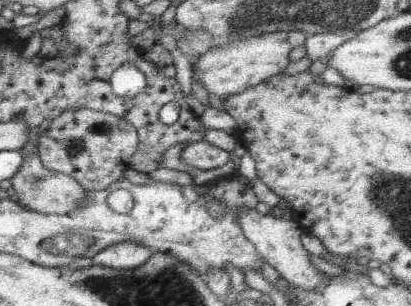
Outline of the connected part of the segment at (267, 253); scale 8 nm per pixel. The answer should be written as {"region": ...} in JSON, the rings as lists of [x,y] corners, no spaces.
{"region":[[[249,208],[239,210],[236,221],[247,240],[256,246],[264,262],[274,267],[289,285],[305,290],[315,290],[321,280],[327,276],[319,272],[309,260],[309,252],[305,250],[299,238],[304,233],[303,228],[297,222],[292,219],[274,218],[271,215],[263,216],[256,209],[249,210]]]}

